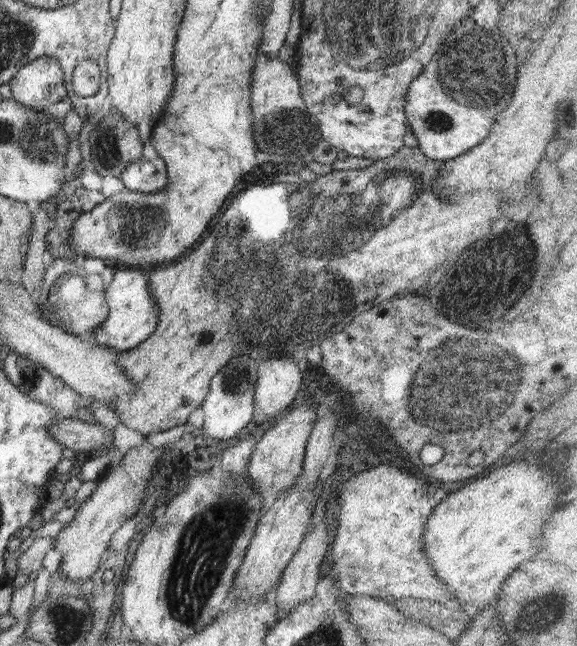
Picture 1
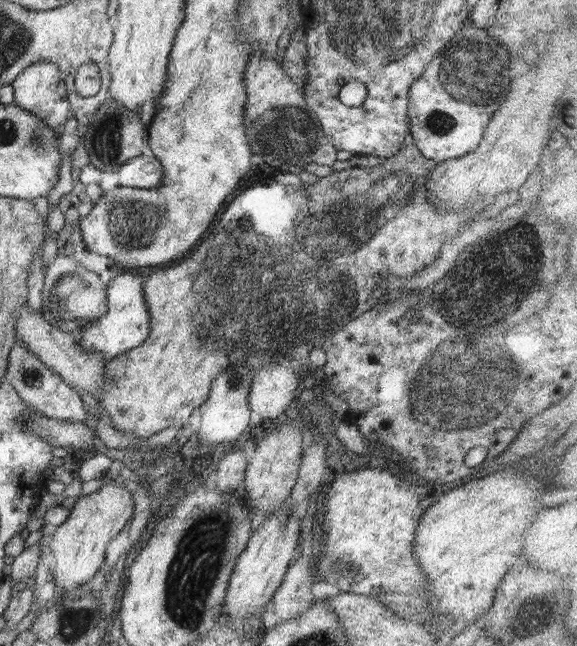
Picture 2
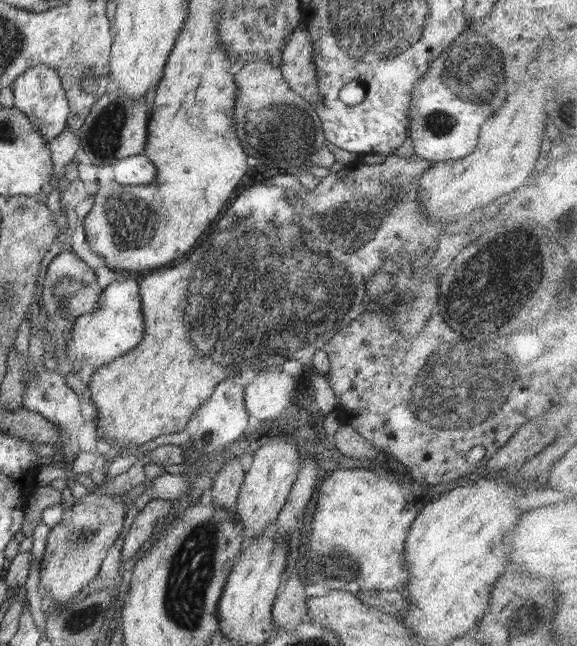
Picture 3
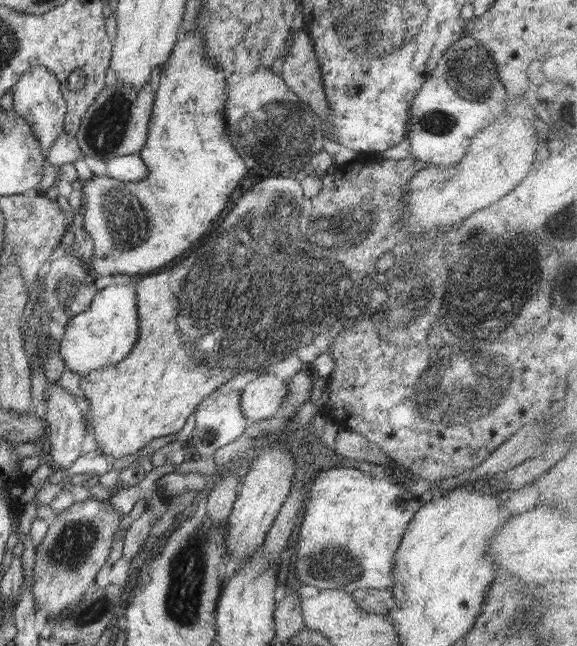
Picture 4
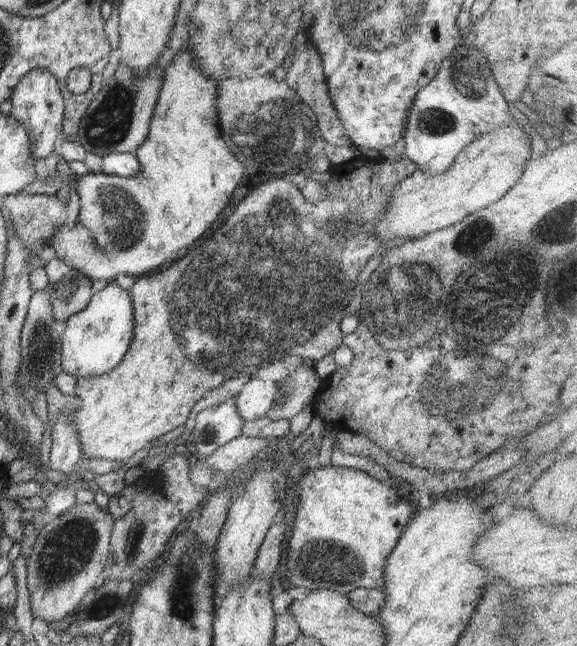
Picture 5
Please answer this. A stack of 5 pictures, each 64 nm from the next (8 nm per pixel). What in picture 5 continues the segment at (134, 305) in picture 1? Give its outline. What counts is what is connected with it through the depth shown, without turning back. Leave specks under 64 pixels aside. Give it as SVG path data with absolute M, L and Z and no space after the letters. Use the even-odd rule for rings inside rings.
M112 280L110 285L92 295L83 311L65 321L65 332L61 336L61 370L77 378L107 373L124 360L133 340L134 309L130 291L123 290Z

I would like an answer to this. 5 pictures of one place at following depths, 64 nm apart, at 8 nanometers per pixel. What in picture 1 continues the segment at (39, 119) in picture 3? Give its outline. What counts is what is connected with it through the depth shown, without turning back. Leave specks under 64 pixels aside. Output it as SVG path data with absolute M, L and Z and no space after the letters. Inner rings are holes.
M38 58L30 61L26 66L19 68L18 73L10 80L12 99L28 108L50 114L57 119L57 122L63 121L72 109L70 98L67 94L65 74L57 62L56 58Z

